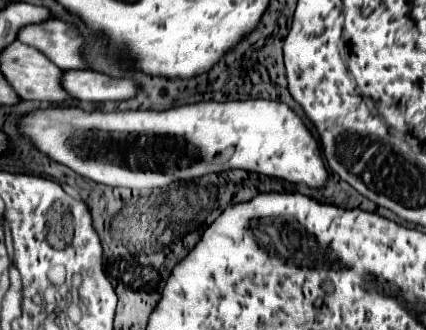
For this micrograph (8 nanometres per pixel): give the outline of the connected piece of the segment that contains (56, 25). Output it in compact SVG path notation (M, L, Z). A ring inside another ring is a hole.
M51 19L39 25L27 25L19 31L19 41L45 53L63 71L87 69L83 61L83 37L75 23Z

